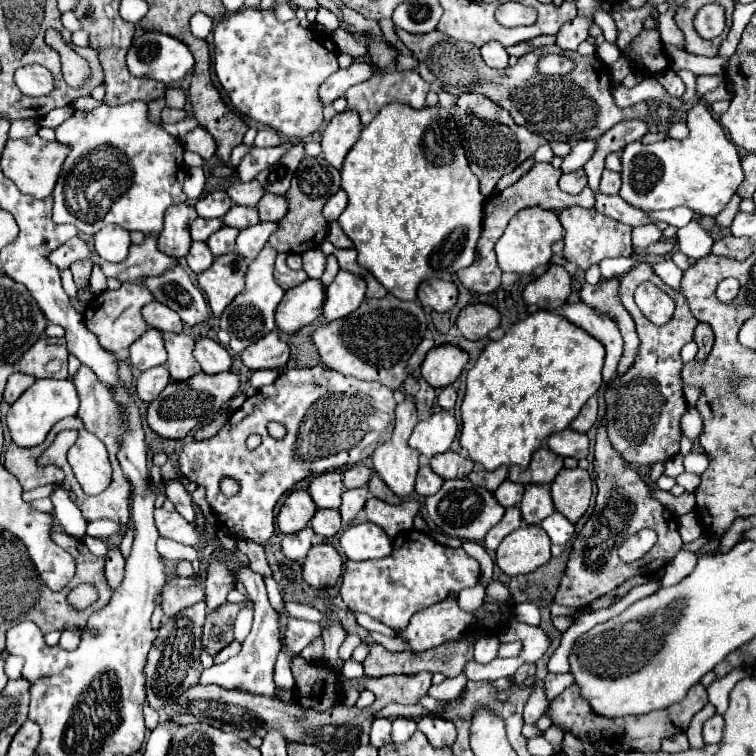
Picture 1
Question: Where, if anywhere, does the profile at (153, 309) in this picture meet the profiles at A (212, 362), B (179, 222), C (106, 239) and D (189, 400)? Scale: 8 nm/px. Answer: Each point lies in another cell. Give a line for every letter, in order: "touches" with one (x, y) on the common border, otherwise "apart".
A: apart
B: apart
C: apart
D: apart

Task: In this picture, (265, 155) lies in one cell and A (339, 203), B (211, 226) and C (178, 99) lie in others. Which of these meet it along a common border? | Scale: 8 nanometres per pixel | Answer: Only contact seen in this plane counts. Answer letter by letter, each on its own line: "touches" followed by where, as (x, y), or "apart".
A: apart
B: apart
C: apart

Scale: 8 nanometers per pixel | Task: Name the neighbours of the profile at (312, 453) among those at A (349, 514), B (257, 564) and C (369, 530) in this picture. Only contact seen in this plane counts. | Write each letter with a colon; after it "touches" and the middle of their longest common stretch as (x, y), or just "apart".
A: apart
B: touches (250, 540)
C: apart

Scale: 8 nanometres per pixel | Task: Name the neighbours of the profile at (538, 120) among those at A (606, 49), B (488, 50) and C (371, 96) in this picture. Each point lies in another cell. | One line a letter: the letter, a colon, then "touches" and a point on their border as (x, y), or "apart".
A: touches (600, 60)
B: touches (487, 64)
C: touches (423, 78)

